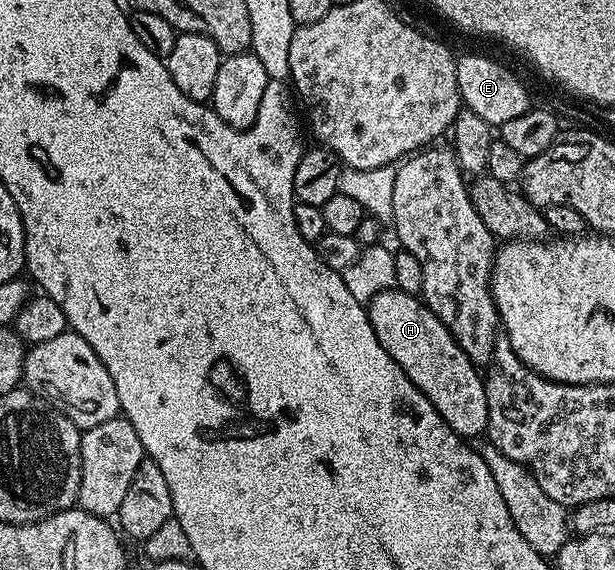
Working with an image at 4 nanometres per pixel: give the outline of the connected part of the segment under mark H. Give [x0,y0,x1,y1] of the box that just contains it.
[367,288,488,440]

